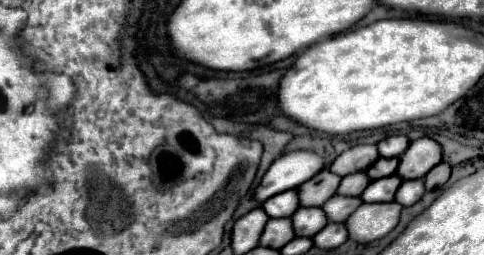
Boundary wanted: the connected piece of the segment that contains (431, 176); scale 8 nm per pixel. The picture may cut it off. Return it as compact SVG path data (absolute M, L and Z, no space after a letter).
M438 163L438 167L432 167L428 171L428 175L424 177L424 183L426 183L426 189L432 191L434 187L442 187L450 177L450 165L448 163Z

